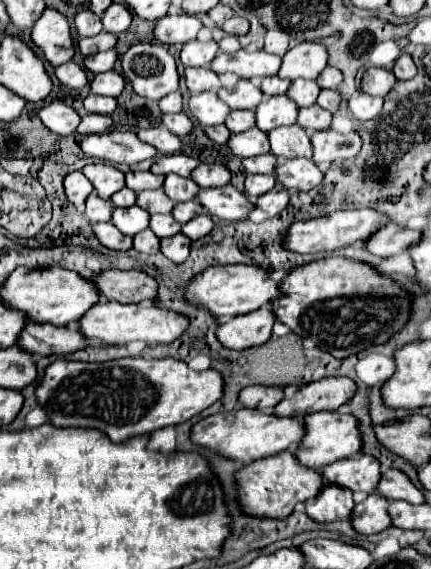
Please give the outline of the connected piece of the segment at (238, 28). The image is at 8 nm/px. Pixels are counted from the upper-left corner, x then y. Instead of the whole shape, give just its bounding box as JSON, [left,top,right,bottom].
[220,16,250,36]

